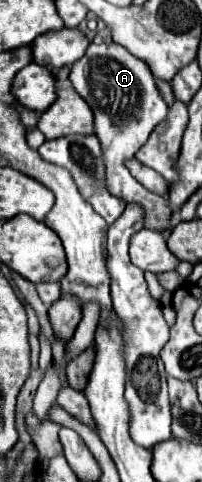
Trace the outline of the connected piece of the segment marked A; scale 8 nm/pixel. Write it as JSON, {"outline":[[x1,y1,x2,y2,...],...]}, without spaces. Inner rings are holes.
{"outline":[[89,44,85,56,71,66,69,80,93,110,93,128,103,150,107,190,127,204,139,204,143,208,143,228,167,236,171,232,169,200,143,188,125,166,147,142,153,128,167,116,167,104,157,92,149,66,119,44]]}

